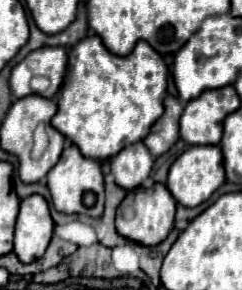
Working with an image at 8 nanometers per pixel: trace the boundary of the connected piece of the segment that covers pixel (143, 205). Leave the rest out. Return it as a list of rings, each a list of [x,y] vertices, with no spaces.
[[[155,183],[149,189],[137,187],[137,189],[127,193],[127,197],[123,199],[123,203],[117,209],[117,231],[123,237],[133,239],[141,245],[147,245],[147,247],[157,245],[169,235],[169,231],[173,227],[175,207],[177,207],[177,203],[175,203],[173,195],[169,193],[169,189],[163,183]]]

